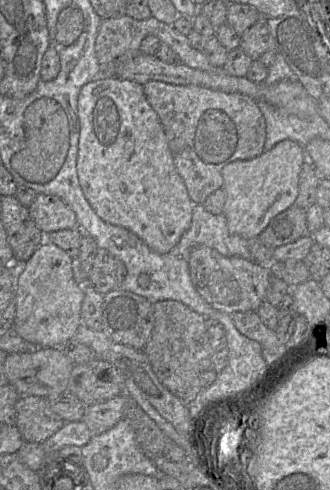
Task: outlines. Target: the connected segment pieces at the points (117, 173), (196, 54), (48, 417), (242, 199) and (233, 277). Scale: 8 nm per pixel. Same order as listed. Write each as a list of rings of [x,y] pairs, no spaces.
[[[99,77],[85,84],[78,96],[78,118],[77,175],[95,213],[104,221],[131,231],[154,252],[170,252],[189,229],[195,204],[176,169],[165,131],[157,113],[147,101],[143,85],[111,77]]]
[[[127,14],[119,18],[102,19],[95,43],[95,52],[101,67],[115,60],[128,60],[140,52],[143,39],[148,36],[156,36],[162,43],[169,45],[180,57],[181,63],[194,69],[203,71],[223,70],[215,68],[209,59],[201,52],[195,50],[188,38],[179,34],[172,25],[158,21],[154,17],[146,20],[135,20]]]
[[[20,396],[15,405],[16,424],[24,442],[42,443],[66,423],[50,408],[48,400],[39,396]]]
[[[283,140],[269,152],[252,160],[237,160],[222,169],[226,194],[223,214],[230,233],[246,240],[257,239],[270,222],[294,206],[299,194],[300,174],[307,157],[304,147],[295,141]]]
[[[207,246],[194,248],[189,258],[191,281],[197,292],[214,309],[227,314],[256,312],[266,301],[272,276],[269,265],[260,265],[241,257],[225,257]]]

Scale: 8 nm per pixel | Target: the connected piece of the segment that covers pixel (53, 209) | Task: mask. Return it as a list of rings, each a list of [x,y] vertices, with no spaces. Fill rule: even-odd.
[[[38,193],[28,211],[44,235],[58,230],[78,228],[75,212],[56,195]]]

